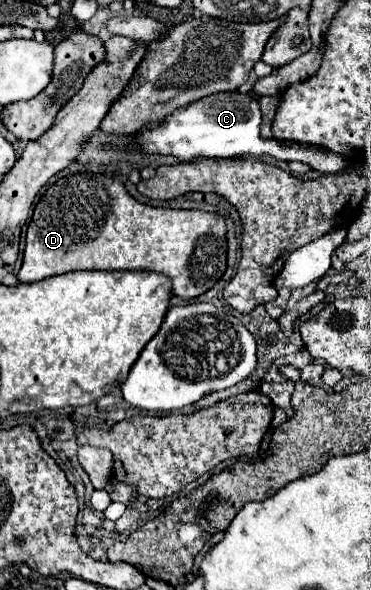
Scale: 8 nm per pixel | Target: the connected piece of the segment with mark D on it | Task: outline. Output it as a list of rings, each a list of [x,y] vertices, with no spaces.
[[[71,173],[57,179],[35,205],[27,227],[27,243],[23,265],[17,273],[21,283],[33,283],[51,275],[61,275],[77,269],[147,269],[165,273],[173,279],[173,295],[195,299],[209,291],[227,269],[227,227],[219,213],[199,209],[169,209],[151,207],[133,199],[119,179],[101,173]]]

